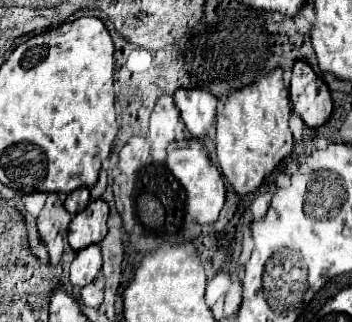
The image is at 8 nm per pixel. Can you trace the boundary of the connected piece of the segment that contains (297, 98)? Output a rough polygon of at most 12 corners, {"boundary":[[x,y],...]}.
{"boundary":[[306,61],[292,69],[294,111],[312,129],[332,113],[330,89]]}

